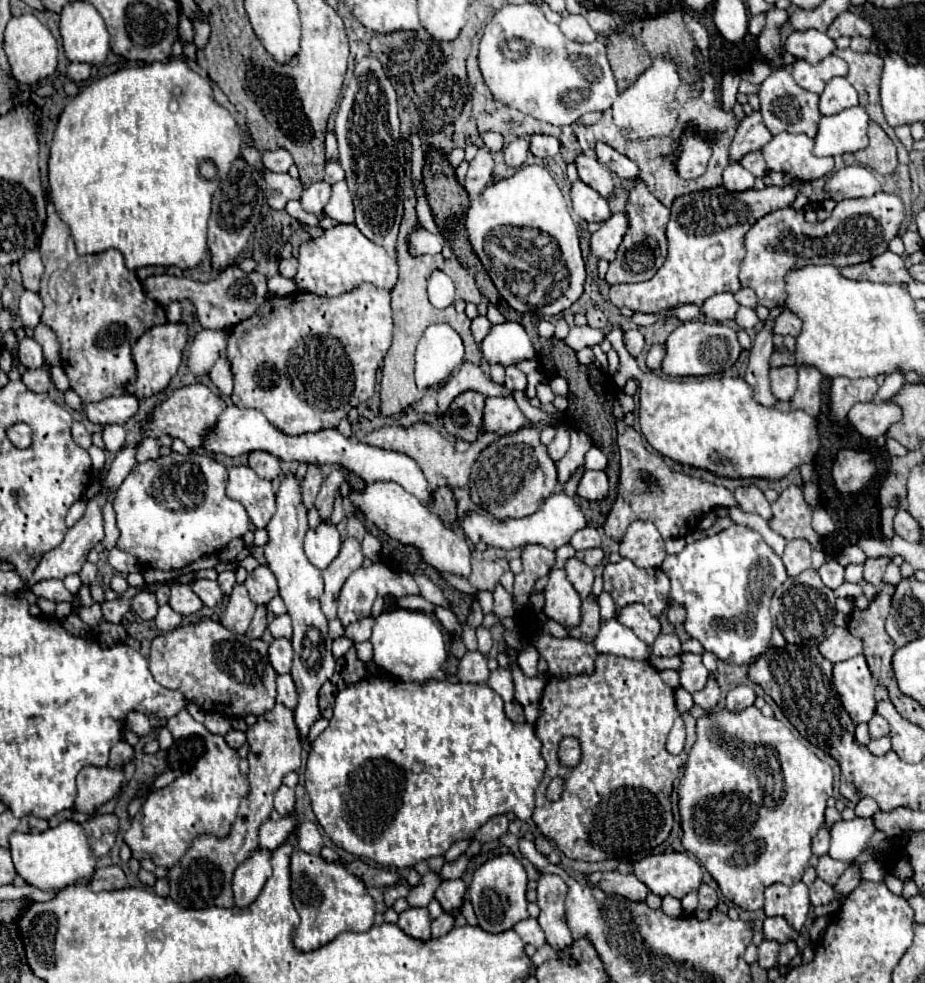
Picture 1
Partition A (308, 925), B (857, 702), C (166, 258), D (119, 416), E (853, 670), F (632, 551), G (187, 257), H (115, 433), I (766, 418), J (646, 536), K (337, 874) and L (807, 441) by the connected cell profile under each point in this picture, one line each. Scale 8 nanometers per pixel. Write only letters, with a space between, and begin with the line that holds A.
A K
B E
C G
D
F J
H
I L

